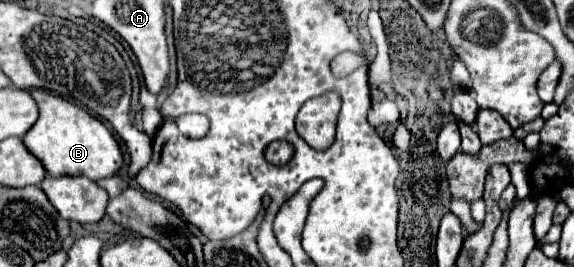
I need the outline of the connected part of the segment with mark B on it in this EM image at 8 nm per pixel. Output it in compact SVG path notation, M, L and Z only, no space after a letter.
M29 89L29 93L37 101L39 119L29 129L29 133L25 133L23 143L27 145L29 153L33 153L33 157L43 163L49 175L85 175L91 181L99 181L115 175L121 169L123 155L119 143L99 119L61 97L43 93L39 89Z

